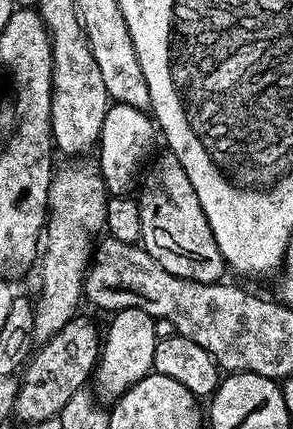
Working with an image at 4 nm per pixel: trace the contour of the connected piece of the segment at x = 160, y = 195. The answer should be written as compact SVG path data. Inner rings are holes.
M160 151L160 155L158 152L150 160L137 191L141 209L141 246L157 265L161 265L161 269L169 269L169 273L177 277L218 283L224 278L225 264L221 249L217 249L213 229L209 229L205 209L201 209L201 201L197 201L197 193L181 161L177 161L172 151Z

